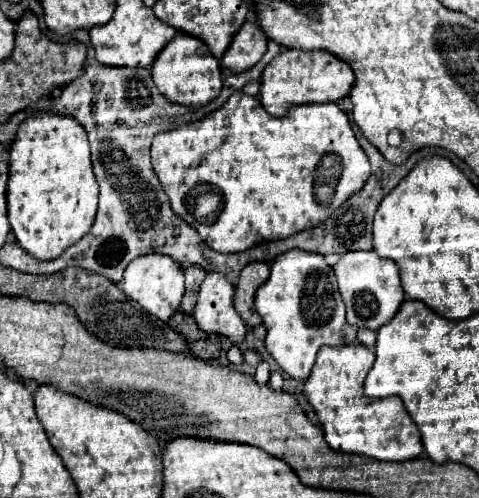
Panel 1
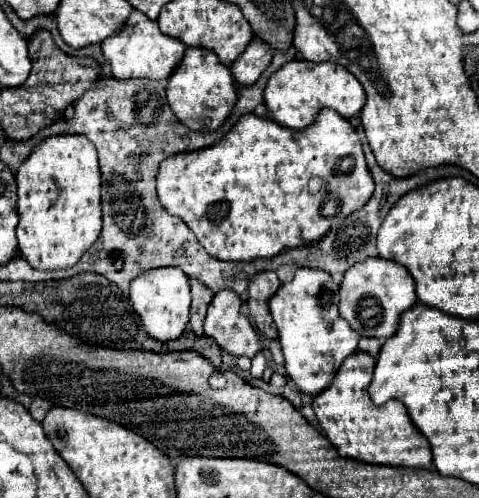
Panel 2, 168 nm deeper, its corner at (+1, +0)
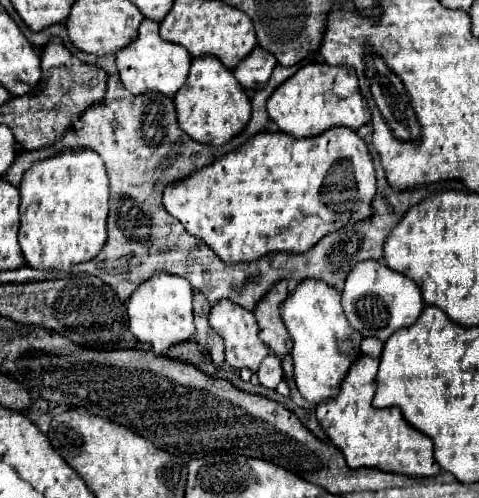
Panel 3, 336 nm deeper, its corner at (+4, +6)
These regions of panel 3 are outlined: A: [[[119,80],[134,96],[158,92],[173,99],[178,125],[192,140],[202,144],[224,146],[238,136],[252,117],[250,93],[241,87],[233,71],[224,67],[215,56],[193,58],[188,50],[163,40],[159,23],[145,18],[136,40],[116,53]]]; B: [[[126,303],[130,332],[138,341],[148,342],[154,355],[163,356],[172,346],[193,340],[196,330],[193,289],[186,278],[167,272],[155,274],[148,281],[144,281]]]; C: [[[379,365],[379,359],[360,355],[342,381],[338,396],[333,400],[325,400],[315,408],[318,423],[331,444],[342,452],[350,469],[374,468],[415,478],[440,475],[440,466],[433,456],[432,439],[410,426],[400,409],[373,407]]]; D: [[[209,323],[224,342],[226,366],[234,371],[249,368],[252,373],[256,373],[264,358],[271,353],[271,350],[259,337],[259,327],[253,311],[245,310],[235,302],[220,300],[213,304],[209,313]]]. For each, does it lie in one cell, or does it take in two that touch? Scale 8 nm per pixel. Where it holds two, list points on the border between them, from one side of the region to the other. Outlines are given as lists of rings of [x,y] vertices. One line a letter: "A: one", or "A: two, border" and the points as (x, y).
A: two, border (193, 58), (189, 65), (187, 78), (175, 92), (173, 99)
B: one
C: one
D: one

